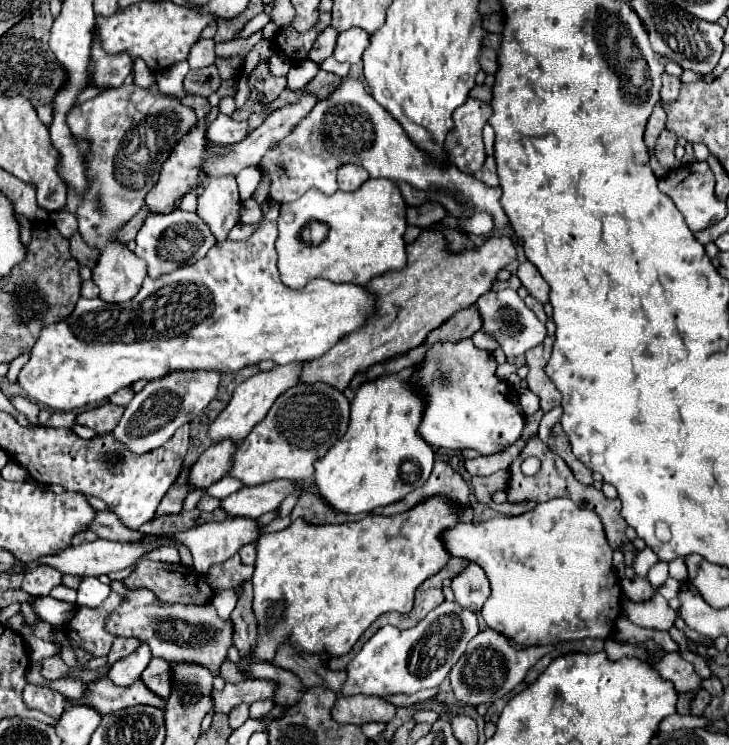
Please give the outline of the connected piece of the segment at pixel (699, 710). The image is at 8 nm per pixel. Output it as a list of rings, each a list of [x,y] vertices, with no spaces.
[[[700,691],[694,697],[694,701],[692,701],[692,715],[702,715],[704,709],[706,709],[706,705],[710,703],[710,699],[712,699],[712,695],[708,691]]]

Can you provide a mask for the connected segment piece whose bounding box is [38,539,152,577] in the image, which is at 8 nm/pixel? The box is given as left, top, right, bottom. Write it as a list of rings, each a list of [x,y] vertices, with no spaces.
[[[96,539],[94,543],[82,543],[78,547],[68,547],[66,551],[50,557],[38,559],[44,565],[56,567],[70,575],[94,575],[112,573],[134,565],[144,553],[152,549],[150,543],[116,543],[106,539]]]

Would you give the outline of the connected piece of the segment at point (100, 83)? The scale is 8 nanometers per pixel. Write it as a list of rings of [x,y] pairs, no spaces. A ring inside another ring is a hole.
[[[100,37],[92,43],[92,63],[94,63],[94,75],[92,85],[96,87],[120,87],[124,79],[132,73],[132,59],[128,53],[106,53],[102,49]]]

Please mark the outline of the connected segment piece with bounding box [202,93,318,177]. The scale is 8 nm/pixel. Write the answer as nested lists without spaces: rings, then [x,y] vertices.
[[[304,93],[298,103],[286,105],[282,109],[272,111],[258,129],[254,129],[246,139],[242,139],[236,145],[218,147],[218,143],[210,143],[210,139],[206,139],[204,157],[202,157],[202,173],[206,177],[224,177],[224,175],[238,175],[242,169],[246,169],[250,165],[258,165],[260,159],[262,159],[262,155],[266,155],[266,151],[270,151],[270,147],[276,147],[286,135],[290,135],[290,131],[312,111],[312,107],[316,105],[316,101],[318,99],[314,99],[312,93]]]

